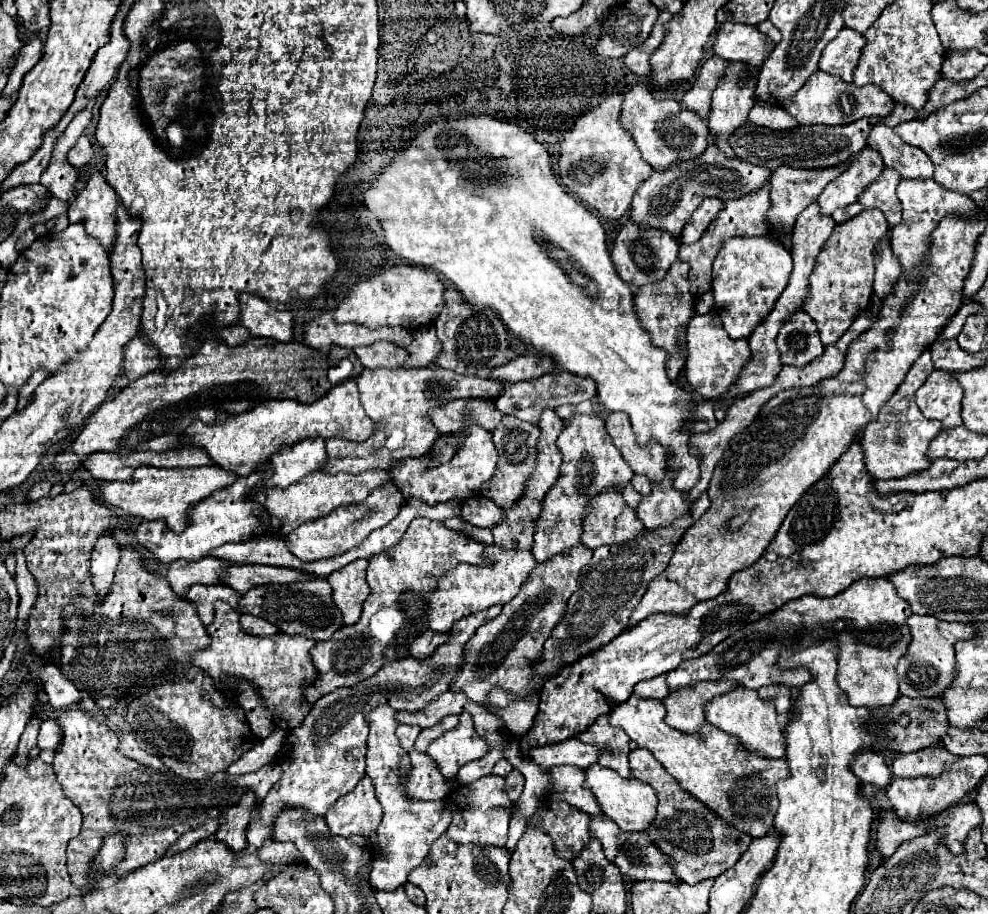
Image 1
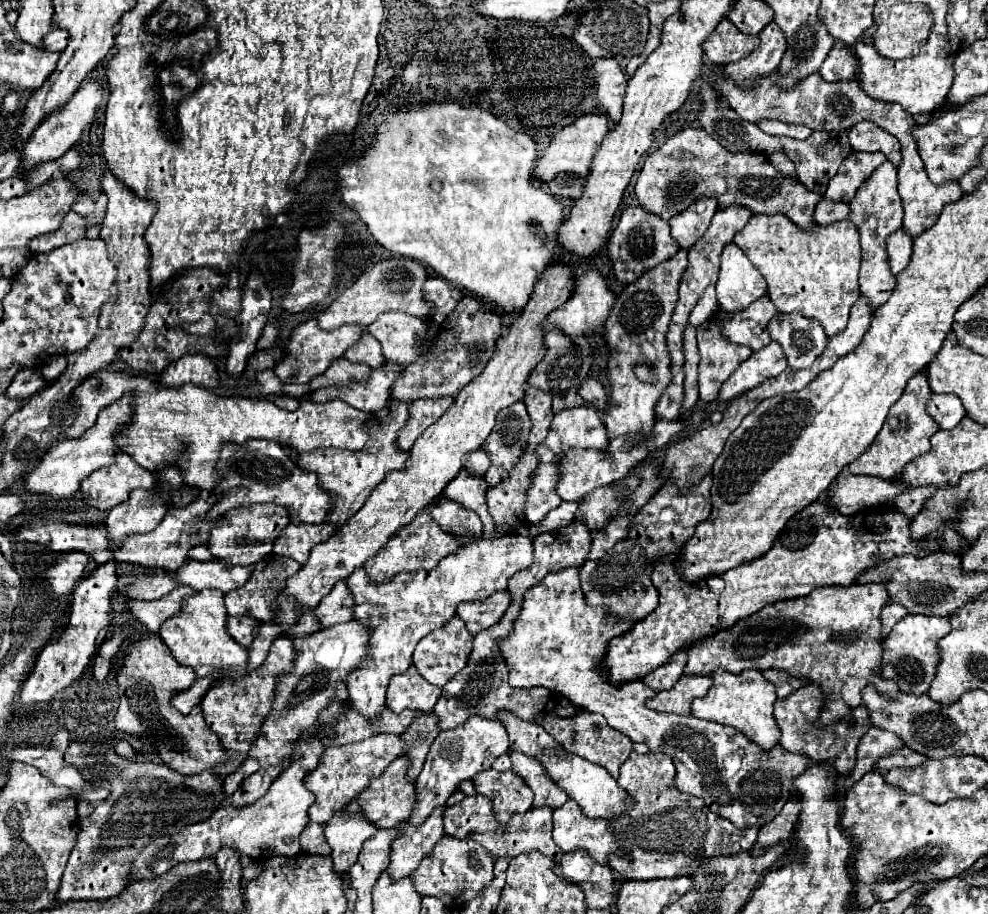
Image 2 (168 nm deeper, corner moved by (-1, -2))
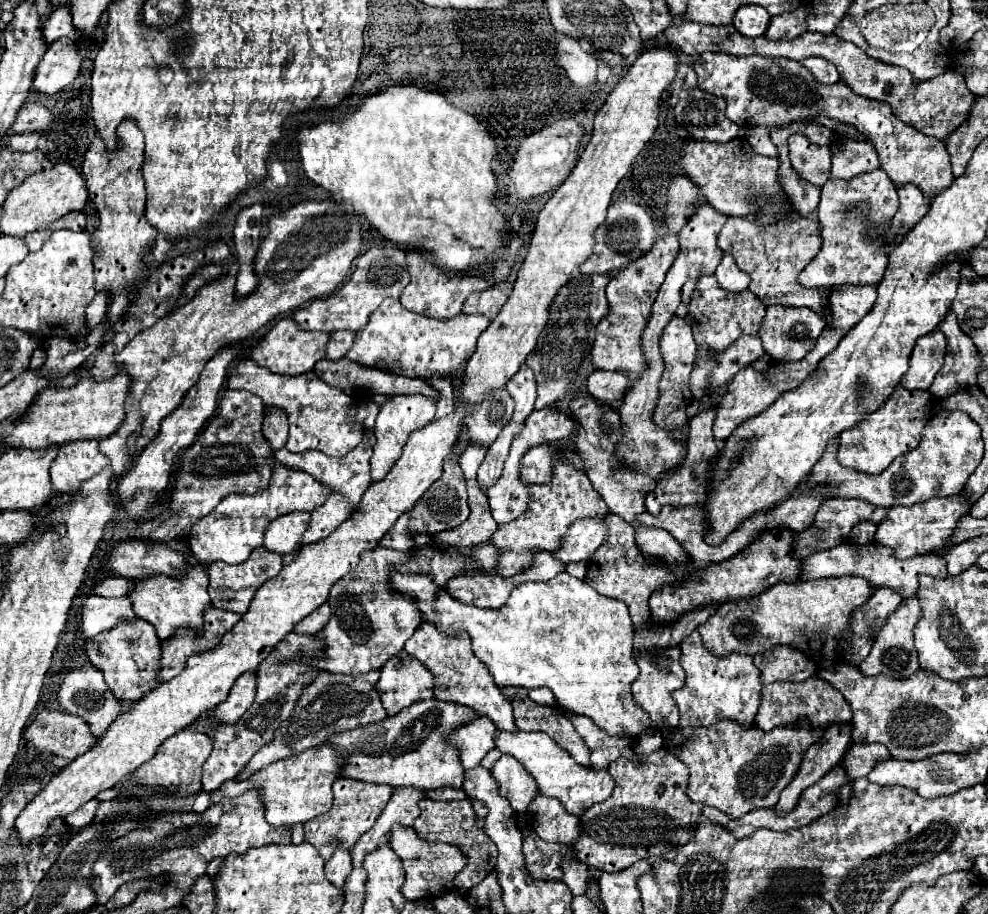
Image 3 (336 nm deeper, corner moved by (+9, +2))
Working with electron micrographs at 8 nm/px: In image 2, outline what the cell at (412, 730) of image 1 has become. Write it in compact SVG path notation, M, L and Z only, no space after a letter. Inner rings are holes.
M374 734L362 742L326 748L326 752L318 764L318 770L314 770L306 776L308 790L316 794L316 802L308 810L310 820L314 820L318 824L328 822L334 810L342 810L354 796L358 796L368 786L370 780L378 778L378 774L382 774L386 770L386 766L394 758L402 756L402 750L404 750L404 742L398 734Z

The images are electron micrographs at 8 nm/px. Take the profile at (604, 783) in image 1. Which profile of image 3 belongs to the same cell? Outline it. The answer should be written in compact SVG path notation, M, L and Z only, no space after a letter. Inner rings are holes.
M496 730L496 748L500 748L502 754L514 756L526 768L526 772L536 780L540 794L558 798L560 802L564 802L564 808L572 812L574 816L580 816L590 806L604 802L614 790L614 780L606 770L590 770L590 768L580 766L576 760L570 758L566 750L562 750L544 732Z

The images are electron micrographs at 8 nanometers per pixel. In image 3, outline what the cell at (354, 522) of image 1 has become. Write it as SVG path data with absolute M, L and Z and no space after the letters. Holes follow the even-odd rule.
M290 512L266 526L264 548L278 554L290 554L296 550L302 534L310 522L310 512Z

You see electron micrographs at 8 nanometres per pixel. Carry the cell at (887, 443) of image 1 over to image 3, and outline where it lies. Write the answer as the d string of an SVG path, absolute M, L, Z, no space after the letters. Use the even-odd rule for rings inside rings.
M896 386L890 398L876 412L868 414L868 418L844 430L838 436L838 462L858 472L880 474L890 466L890 462L898 454L906 454L918 446L922 428L926 426L930 416L932 416L932 394L930 392L904 390L902 386Z

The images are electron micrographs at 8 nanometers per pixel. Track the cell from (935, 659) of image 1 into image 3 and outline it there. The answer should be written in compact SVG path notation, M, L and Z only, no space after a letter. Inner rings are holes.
M916 596L904 598L902 604L886 618L886 624L878 632L868 658L858 666L860 672L864 676L876 676L876 674L884 674L884 676L890 676L890 678L908 678L908 676L912 676L920 668L918 654L914 650L914 636L912 636L912 630L914 630L918 620L920 620L920 602L918 602L918 598Z

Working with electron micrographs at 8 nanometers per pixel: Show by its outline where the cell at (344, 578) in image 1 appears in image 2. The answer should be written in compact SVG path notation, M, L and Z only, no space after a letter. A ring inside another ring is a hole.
M348 580L338 582L338 586L334 586L334 590L326 594L326 598L322 598L320 606L316 608L316 616L324 628L344 624L354 618L354 596L350 594L346 582Z

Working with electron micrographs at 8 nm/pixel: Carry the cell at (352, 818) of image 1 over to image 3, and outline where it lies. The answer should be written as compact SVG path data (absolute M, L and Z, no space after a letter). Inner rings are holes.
M336 848L334 856L326 862L326 878L332 882L342 894L344 894L344 882L348 880L348 874L352 872L352 858L350 852L344 848Z

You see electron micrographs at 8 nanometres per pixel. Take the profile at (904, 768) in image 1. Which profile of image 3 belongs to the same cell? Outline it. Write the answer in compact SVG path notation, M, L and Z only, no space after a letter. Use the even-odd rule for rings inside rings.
M852 744L840 760L840 766L848 770L848 778L854 782L856 778L866 776L878 760L886 758L890 758L890 752L884 744Z

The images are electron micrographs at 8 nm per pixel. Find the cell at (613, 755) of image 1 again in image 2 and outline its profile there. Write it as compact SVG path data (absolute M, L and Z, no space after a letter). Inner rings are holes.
M582 712L570 718L560 718L556 714L540 714L536 718L536 722L556 740L562 742L562 746L576 756L586 758L588 762L594 762L598 766L604 766L614 778L618 778L620 774L620 764L630 756L632 752L632 742L630 738L626 738L624 734L616 732L614 728L608 726L606 718L602 718L600 714L590 714L590 712Z

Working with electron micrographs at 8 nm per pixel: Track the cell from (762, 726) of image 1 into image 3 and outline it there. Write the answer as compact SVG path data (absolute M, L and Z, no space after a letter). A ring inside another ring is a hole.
M698 630L680 642L682 658L680 664L686 672L686 684L672 694L680 708L680 728L710 726L722 718L742 722L744 726L754 724L754 716L760 706L760 672L748 654L730 654L728 658L714 658L706 650Z

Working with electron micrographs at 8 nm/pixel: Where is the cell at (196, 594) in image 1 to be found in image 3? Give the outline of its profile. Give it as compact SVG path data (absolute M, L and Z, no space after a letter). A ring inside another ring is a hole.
M88 596L82 606L82 618L80 618L80 632L84 638L92 638L104 630L110 630L116 626L120 618L134 618L132 602L128 596L124 598L100 598L100 596Z

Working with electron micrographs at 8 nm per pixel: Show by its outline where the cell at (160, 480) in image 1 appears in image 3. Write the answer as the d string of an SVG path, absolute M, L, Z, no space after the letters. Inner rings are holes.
M96 440L68 442L60 446L60 454L50 466L52 490L68 492L76 490L84 478L98 474L108 464L108 458L98 452Z

